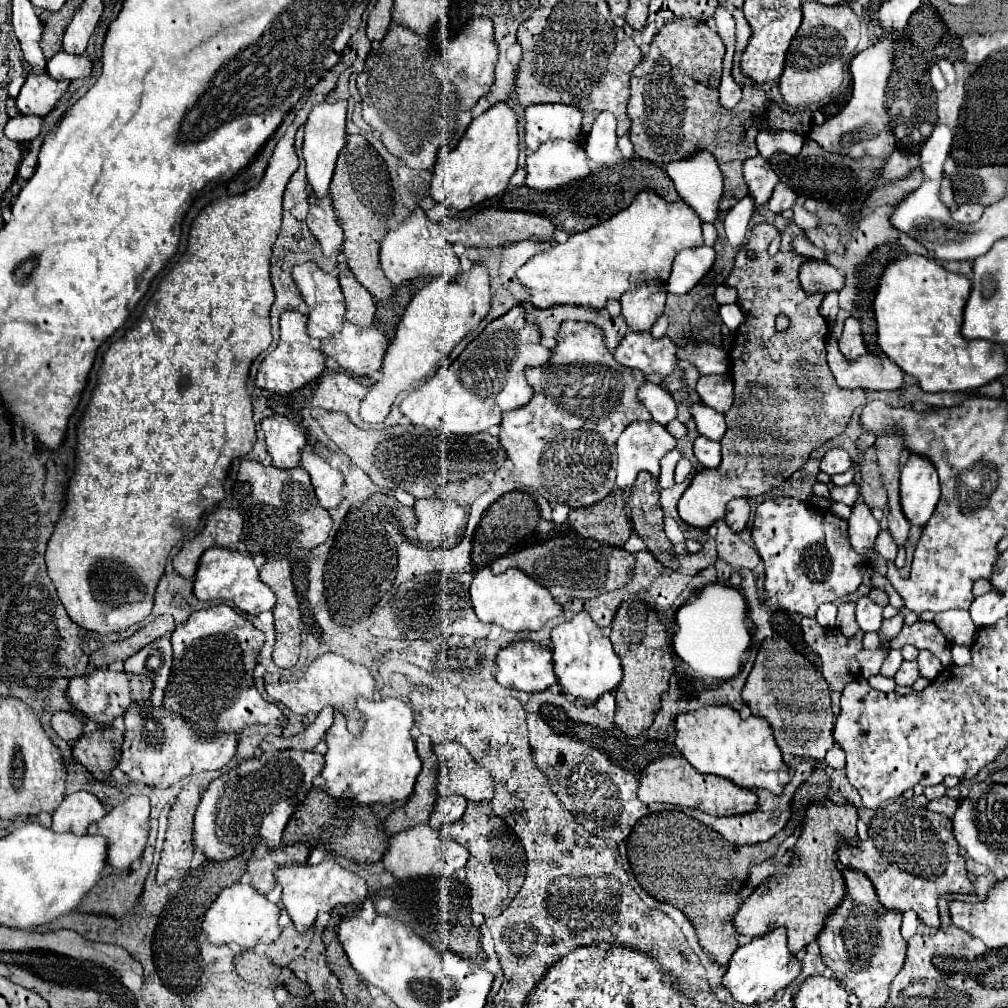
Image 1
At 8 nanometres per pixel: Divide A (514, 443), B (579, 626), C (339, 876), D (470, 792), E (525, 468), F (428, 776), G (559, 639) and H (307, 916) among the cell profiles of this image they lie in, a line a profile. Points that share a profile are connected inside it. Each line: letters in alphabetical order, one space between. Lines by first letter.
A E
B G
C H
D
F

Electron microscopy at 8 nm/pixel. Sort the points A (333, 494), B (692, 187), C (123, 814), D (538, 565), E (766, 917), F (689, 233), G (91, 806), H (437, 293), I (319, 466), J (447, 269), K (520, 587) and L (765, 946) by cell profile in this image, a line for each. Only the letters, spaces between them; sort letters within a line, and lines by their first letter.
A I
B
C
D
E
F
G
H
J
K
L

